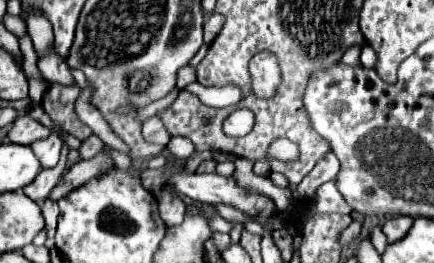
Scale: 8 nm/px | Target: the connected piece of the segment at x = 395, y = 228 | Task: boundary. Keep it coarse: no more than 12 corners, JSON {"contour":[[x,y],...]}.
{"contour":[[391,217],[383,223],[387,241],[399,241],[411,229],[411,217]]}

